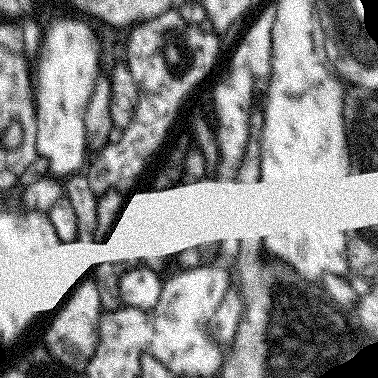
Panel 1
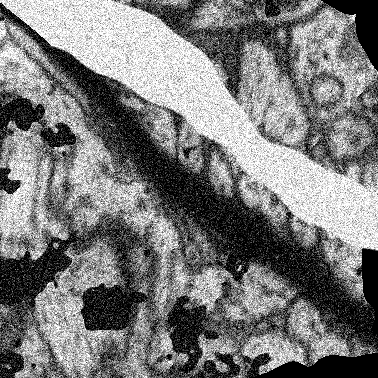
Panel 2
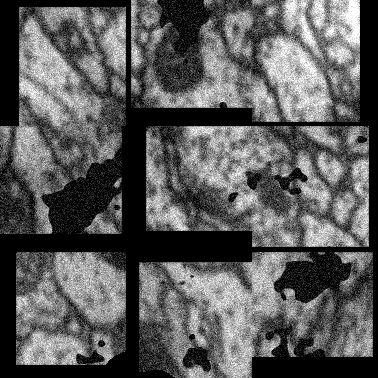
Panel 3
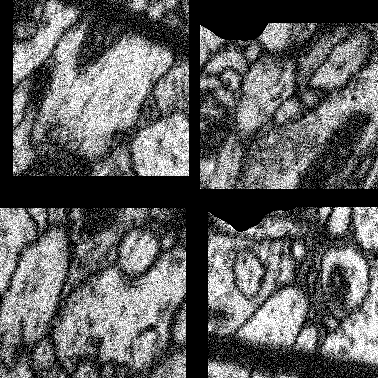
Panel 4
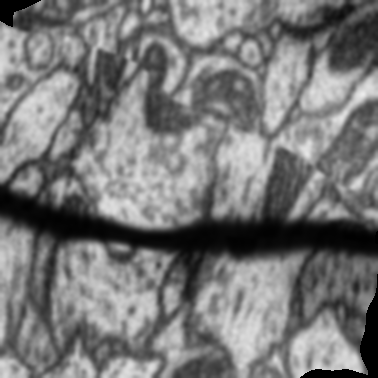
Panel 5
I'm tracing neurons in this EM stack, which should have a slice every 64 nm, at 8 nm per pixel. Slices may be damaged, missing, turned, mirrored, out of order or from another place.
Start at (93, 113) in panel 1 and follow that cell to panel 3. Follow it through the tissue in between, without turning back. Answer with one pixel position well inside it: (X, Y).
(262, 101)

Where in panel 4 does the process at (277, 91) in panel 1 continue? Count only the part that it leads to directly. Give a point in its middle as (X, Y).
(117, 50)

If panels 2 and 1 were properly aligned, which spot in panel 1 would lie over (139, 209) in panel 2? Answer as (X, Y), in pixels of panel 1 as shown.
(233, 126)

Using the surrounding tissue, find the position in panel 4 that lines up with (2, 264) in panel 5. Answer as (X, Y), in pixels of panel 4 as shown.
(21, 325)

